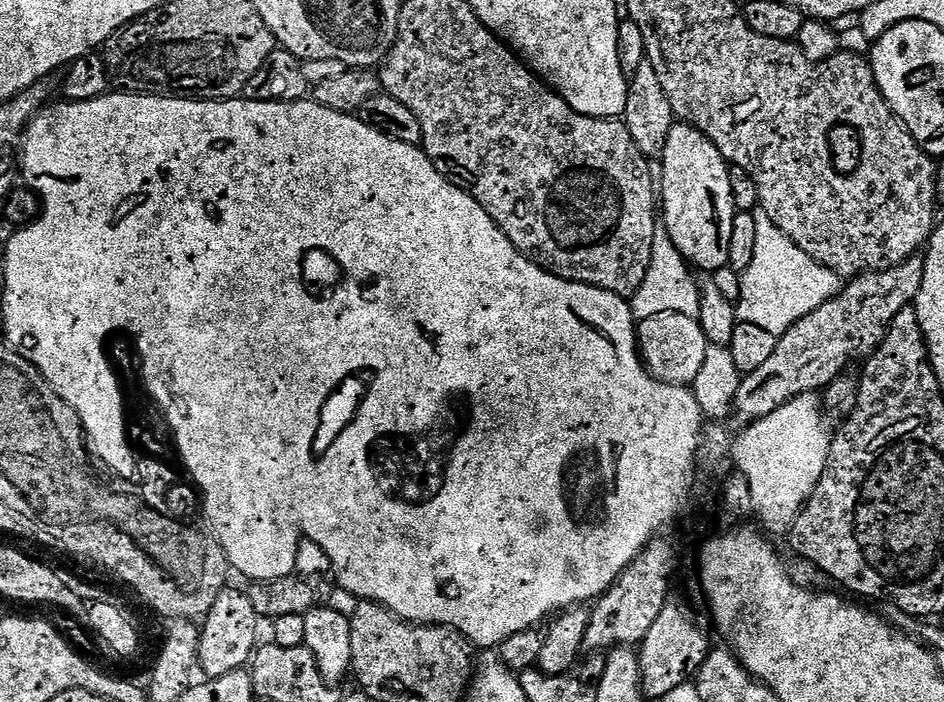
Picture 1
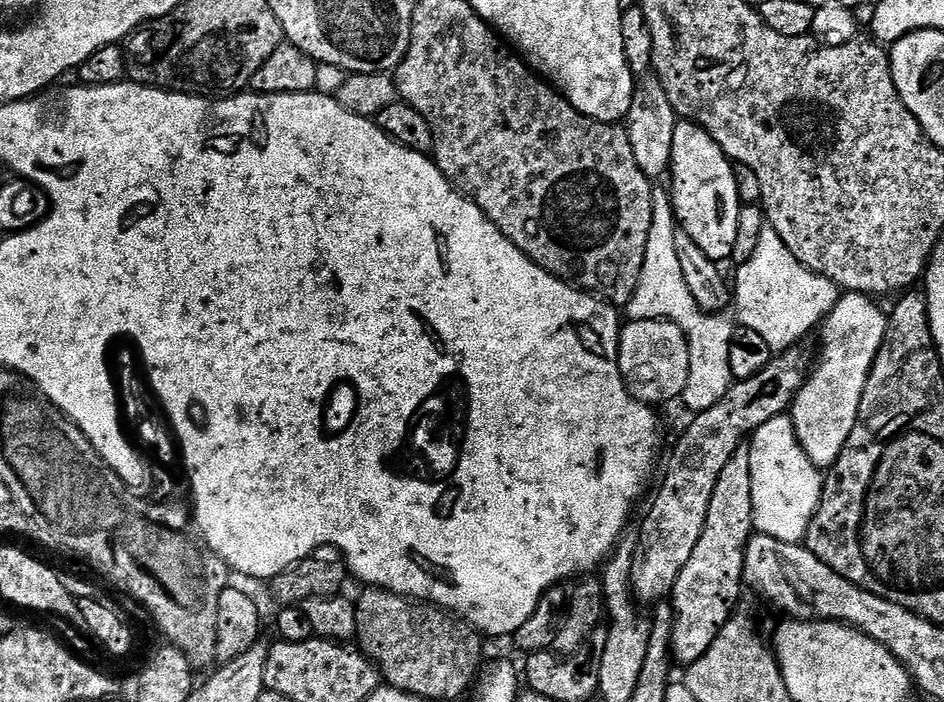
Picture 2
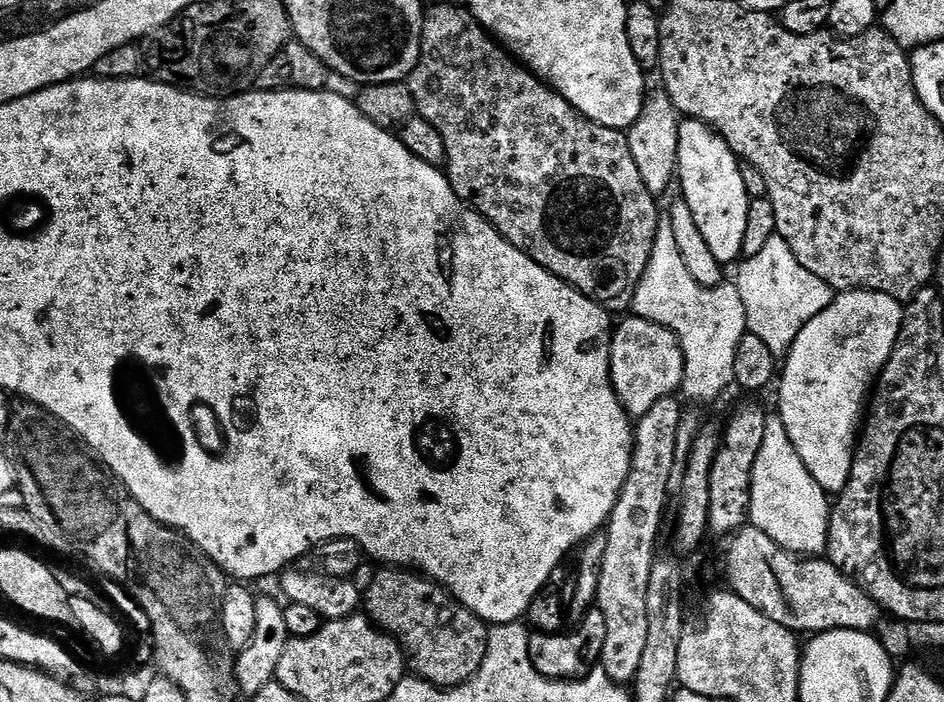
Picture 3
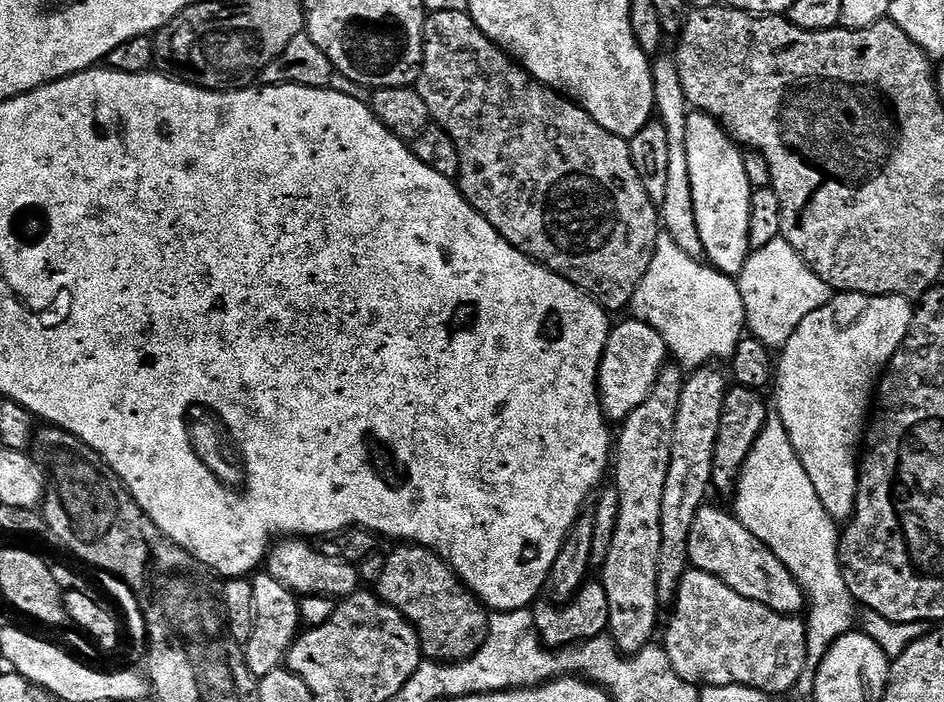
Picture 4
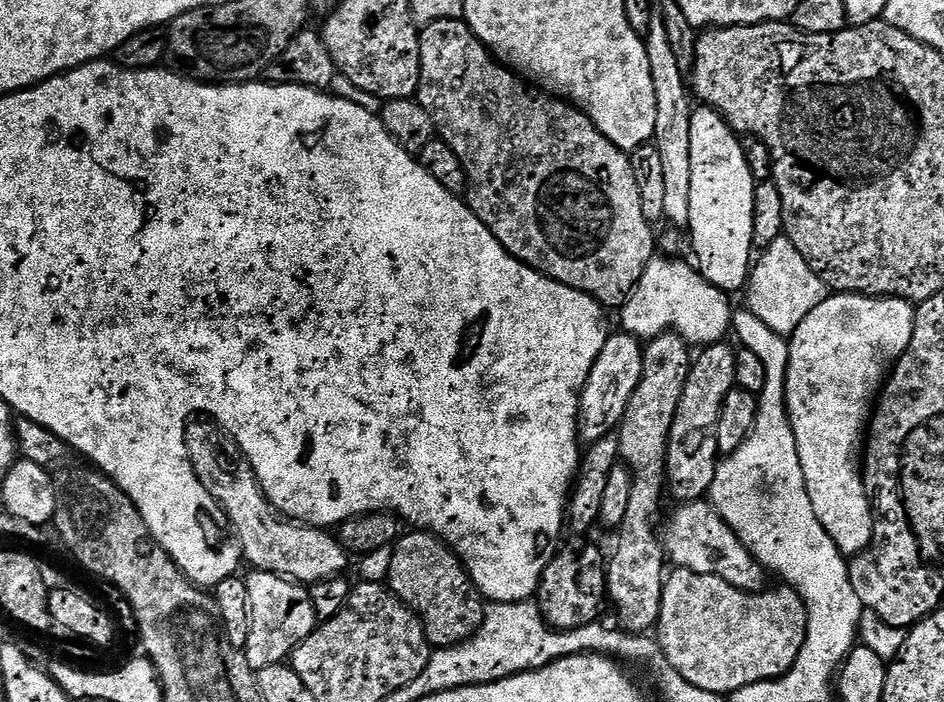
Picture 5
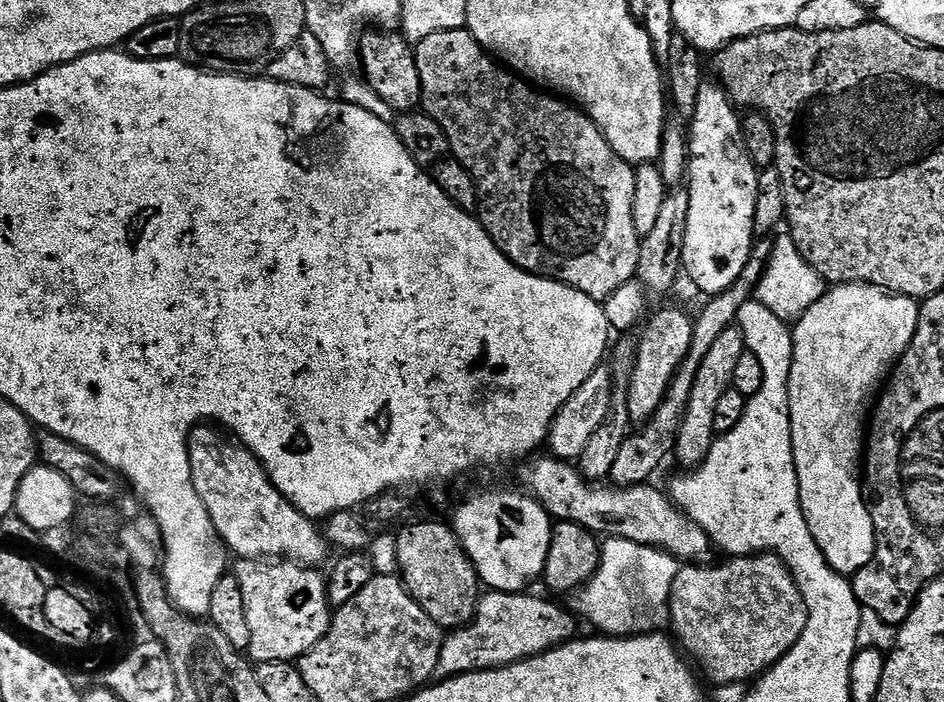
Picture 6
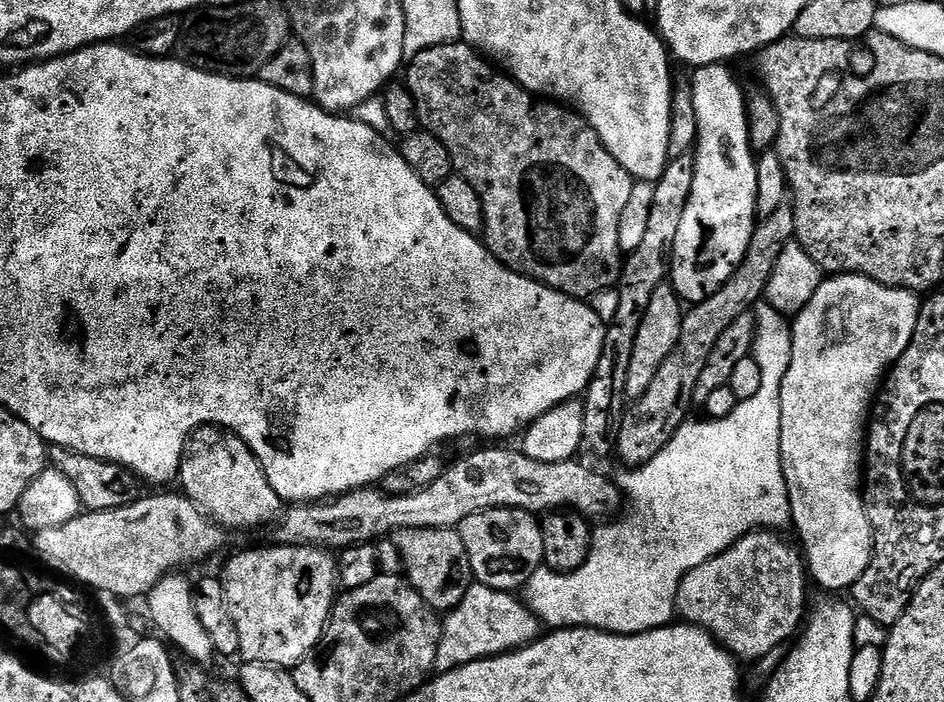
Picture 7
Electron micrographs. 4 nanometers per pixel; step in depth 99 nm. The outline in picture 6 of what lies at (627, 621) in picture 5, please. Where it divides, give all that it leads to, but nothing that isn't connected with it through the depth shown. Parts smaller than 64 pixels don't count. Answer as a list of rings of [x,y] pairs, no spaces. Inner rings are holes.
[[[664,308],[652,317],[647,317],[643,325],[644,337],[640,336],[637,346],[637,361],[634,362],[633,378],[630,380],[628,401],[630,402],[630,418],[633,425],[640,426],[652,418],[655,411],[662,405],[670,390],[671,380],[674,378],[683,360],[690,350],[691,340],[694,338],[695,326],[693,317],[687,316],[680,308]]]

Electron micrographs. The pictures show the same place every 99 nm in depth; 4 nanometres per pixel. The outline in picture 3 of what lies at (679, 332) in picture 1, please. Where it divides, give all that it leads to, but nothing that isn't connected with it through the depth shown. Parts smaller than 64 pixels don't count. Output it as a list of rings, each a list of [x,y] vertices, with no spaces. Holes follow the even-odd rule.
[[[629,315],[629,320],[624,320],[615,325],[612,333],[612,349],[610,350],[610,370],[612,371],[612,389],[620,399],[621,406],[629,417],[639,418],[654,406],[654,402],[669,399],[673,394],[681,391],[684,382],[684,355],[680,349],[675,334],[661,324],[643,320],[641,316]]]

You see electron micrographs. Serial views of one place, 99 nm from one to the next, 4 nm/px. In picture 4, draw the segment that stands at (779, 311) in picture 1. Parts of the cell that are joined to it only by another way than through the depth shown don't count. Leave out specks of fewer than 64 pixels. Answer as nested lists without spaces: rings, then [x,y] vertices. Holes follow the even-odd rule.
[[[775,239],[749,255],[738,277],[742,313],[752,331],[749,333],[769,350],[783,348],[790,334],[798,330],[802,318],[810,311],[808,295],[812,288],[821,287],[820,279],[804,259],[785,240]]]

